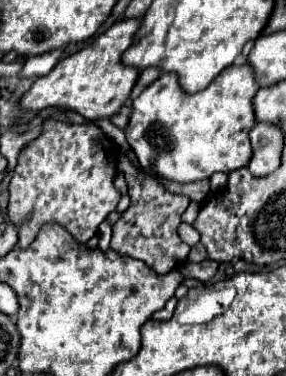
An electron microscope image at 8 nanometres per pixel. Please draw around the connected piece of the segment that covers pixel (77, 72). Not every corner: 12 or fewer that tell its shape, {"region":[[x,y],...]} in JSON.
{"region":[[122,19],[38,77],[22,109],[112,117],[140,75]]}

